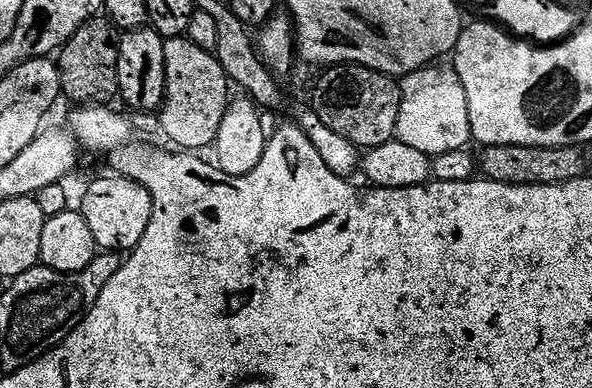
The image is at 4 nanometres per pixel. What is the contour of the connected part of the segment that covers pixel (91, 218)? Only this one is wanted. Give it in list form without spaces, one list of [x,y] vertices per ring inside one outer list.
[[[111,176],[112,178],[104,178],[93,181],[91,194],[85,199],[82,207],[82,213],[86,224],[90,228],[90,232],[94,236],[97,247],[101,251],[104,250],[124,250],[123,252],[131,252],[144,238],[144,233],[149,230],[152,224],[152,194],[149,190],[145,190],[138,182],[129,182],[123,176]]]

